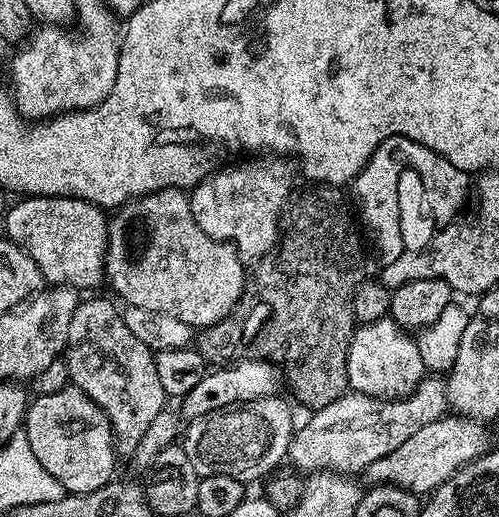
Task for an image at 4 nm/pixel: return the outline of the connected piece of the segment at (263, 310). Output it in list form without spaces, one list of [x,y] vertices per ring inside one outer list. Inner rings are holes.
[[[306,186],[310,188],[306,188],[303,190],[302,193],[295,195],[293,199],[287,203],[285,209],[284,209],[284,215],[280,221],[280,231],[278,234],[278,243],[274,245],[274,249],[270,251],[269,254],[262,257],[261,260],[257,261],[253,265],[252,268],[252,275],[249,277],[246,290],[243,292],[242,296],[238,299],[238,304],[236,307],[234,307],[228,315],[225,316],[223,320],[220,322],[216,322],[212,326],[208,326],[205,328],[205,330],[199,331],[196,336],[196,347],[200,355],[203,356],[203,358],[206,359],[207,365],[210,366],[226,366],[229,365],[231,362],[237,362],[239,360],[253,360],[255,358],[265,358],[270,361],[271,364],[277,366],[280,369],[280,376],[281,379],[284,381],[285,387],[286,384],[288,387],[291,388],[292,391],[294,391],[294,396],[296,399],[299,400],[300,403],[303,404],[304,407],[310,408],[309,410],[317,410],[320,408],[323,408],[324,406],[329,406],[332,402],[336,402],[336,398],[340,398],[341,396],[346,395],[348,389],[350,388],[350,383],[348,382],[348,346],[350,345],[350,339],[354,337],[354,330],[356,327],[356,321],[354,318],[354,292],[358,289],[359,284],[362,283],[364,279],[364,273],[362,273],[362,244],[364,246],[364,240],[363,237],[360,235],[358,237],[358,232],[356,229],[354,229],[354,220],[352,217],[350,217],[350,212],[348,209],[346,209],[346,200],[344,197],[341,196],[339,189],[334,186]]]

